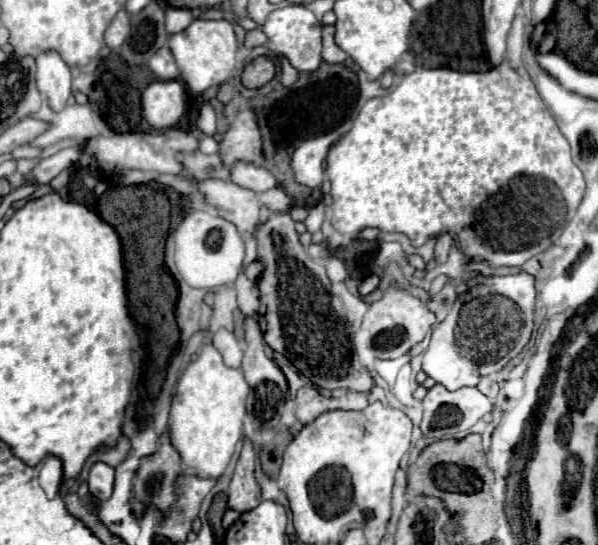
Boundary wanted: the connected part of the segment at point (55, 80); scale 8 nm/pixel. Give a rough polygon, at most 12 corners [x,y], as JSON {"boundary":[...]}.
{"boundary":[[50,49],[36,57],[36,85],[54,111],[70,97],[70,67]]}

